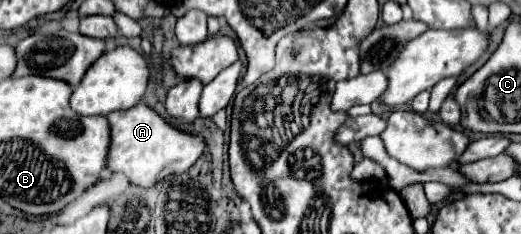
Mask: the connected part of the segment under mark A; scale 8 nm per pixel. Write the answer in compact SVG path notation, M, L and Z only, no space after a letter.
M142 103L128 111L110 113L108 123L110 149L106 169L112 173L124 173L130 183L140 187L152 187L168 175L188 171L204 151L204 139L200 135L188 135L170 127L156 111Z

